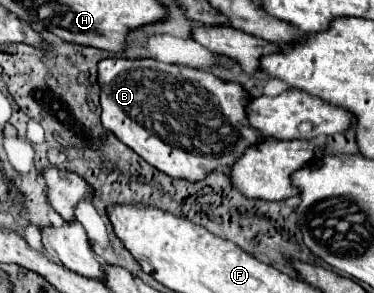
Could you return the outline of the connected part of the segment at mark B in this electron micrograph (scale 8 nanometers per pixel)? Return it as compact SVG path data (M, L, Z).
M106 58L98 64L98 84L102 88L102 126L116 134L120 142L130 146L148 164L172 178L184 178L188 182L200 182L214 170L228 172L246 148L260 142L258 130L248 124L246 102L250 94L238 82L226 82L218 76L186 66L164 64L158 60L128 60Z

